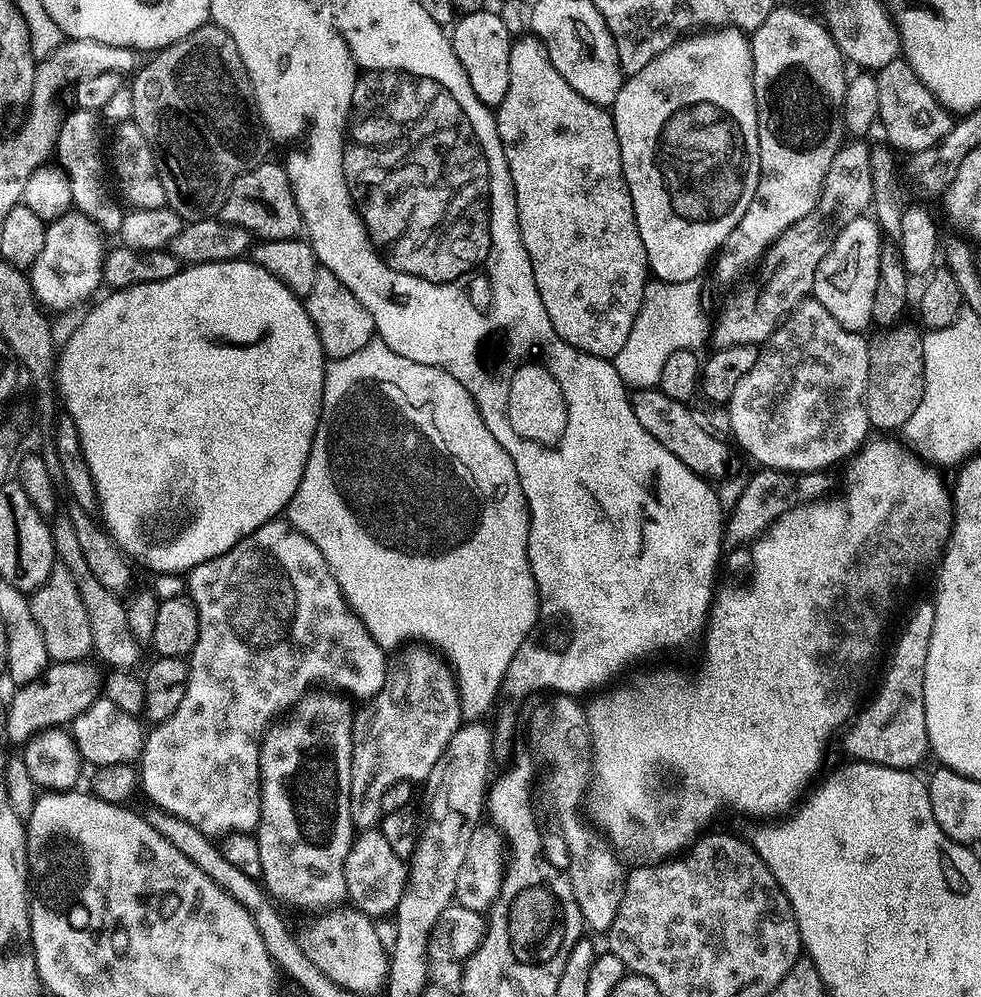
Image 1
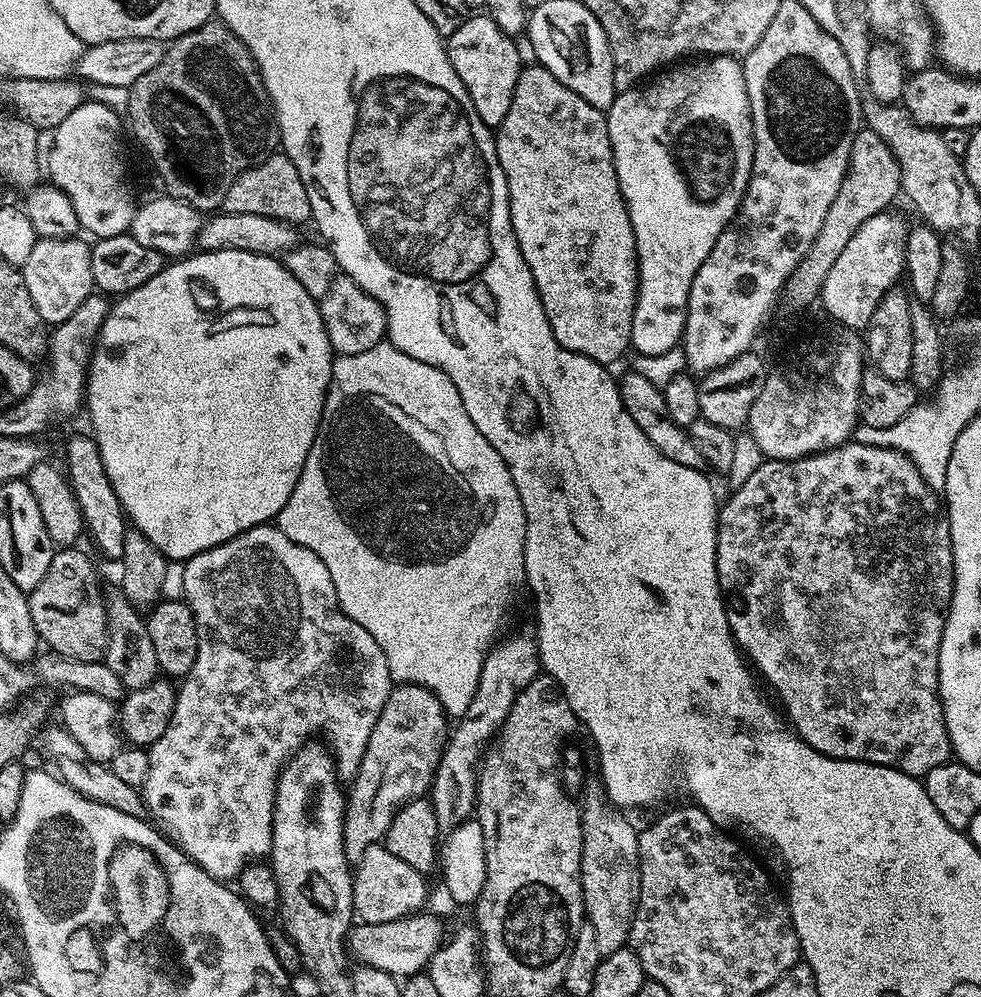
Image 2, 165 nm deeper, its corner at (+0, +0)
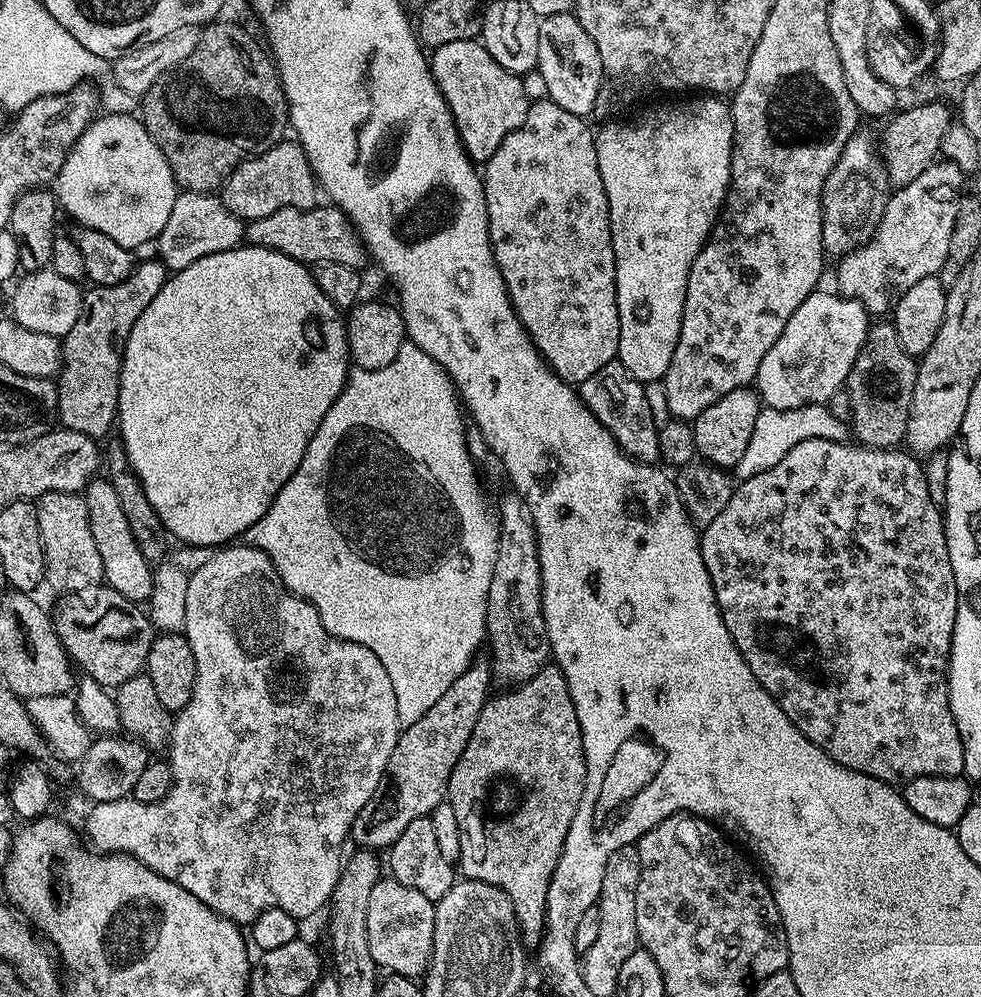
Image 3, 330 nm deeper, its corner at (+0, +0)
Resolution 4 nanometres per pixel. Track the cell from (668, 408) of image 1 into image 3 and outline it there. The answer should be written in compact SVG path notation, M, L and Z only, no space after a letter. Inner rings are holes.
M619 359L602 366L598 374L590 374L590 378L586 378L578 386L578 395L588 405L594 418L598 418L598 422L602 422L606 430L610 430L610 434L626 455L642 464L656 464L660 460L660 430L650 414L650 402L646 402L644 397L644 384L635 380L626 370L626 366L620 364Z

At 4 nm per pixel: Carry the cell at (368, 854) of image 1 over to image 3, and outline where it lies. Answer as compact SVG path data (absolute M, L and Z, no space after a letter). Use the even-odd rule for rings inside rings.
M382 878L370 890L370 906L366 906L366 938L370 942L370 954L381 969L398 976L420 978L427 973L428 962L432 958L434 946L434 914L436 905L426 894L418 894L418 890L410 890L410 886L402 886L402 882L391 878Z

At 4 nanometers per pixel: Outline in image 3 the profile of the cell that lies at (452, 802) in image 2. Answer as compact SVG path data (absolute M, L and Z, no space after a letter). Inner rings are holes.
M515 491L508 492L498 511L500 541L486 606L486 644L492 647L493 677L504 686L515 686L524 684L545 668L550 660L550 649L542 610L542 570L538 562L536 528L524 500Z

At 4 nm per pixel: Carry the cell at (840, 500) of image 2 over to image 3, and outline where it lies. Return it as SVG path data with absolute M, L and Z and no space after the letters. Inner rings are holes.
M810 438L806 442L798 442L798 446L794 446L794 450L790 450L790 454L786 454L786 458L782 458L782 462L778 462L778 466L770 466L770 470L762 470L762 474L754 474L749 480L740 480L733 487L730 502L726 502L726 510L722 510L722 514L718 514L699 533L702 562L710 574L710 582L714 586L714 598L724 616L726 630L730 630L730 638L734 638L742 658L746 658L746 666L750 666L750 670L754 670L754 678L758 678L758 682L762 682L762 686L776 699L778 706L782 706L786 718L790 718L790 722L794 722L794 726L798 726L798 730L802 730L804 737L810 742L814 742L814 746L818 746L830 759L837 760L842 766L878 778L883 784L903 786L908 781L923 776L959 776L964 771L964 759L962 758L962 738L958 734L958 726L954 722L954 714L950 710L948 655L952 649L952 635L954 634L954 622L958 614L960 595L954 578L954 570L950 566L950 550L944 533L941 505L938 503L937 497L935 500L931 490L928 489L928 480L924 477L923 466L920 465L923 463L911 452L896 448L866 448L856 442L848 443L839 440L823 440L822 438Z

